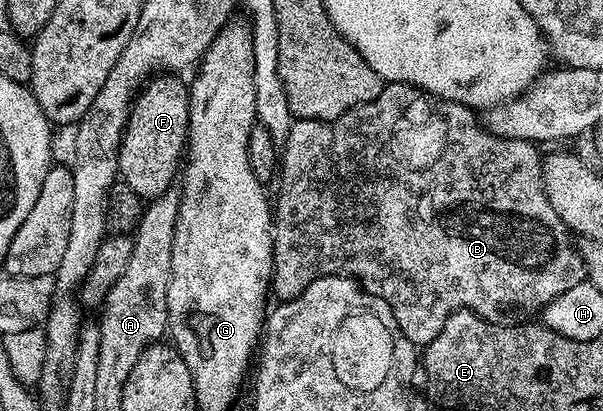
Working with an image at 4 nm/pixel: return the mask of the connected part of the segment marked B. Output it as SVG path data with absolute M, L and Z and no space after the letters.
M385 83L382 93L377 99L369 103L360 103L357 107L350 108L346 113L342 113L342 117L337 119L296 119L292 124L292 128L288 130L287 141L282 144L282 172L278 177L278 183L280 179L280 197L277 201L275 198L274 201L271 294L280 301L293 299L303 293L306 285L310 285L315 279L321 279L324 275L347 275L349 279L355 279L365 291L382 297L382 301L386 301L386 305L390 305L390 309L394 313L402 333L412 344L426 345L430 341L434 341L434 337L438 337L438 333L442 333L442 325L446 325L446 321L455 311L473 311L475 315L480 316L481 319L489 319L491 323L507 320L507 315L524 315L520 317L528 317L531 316L528 315L531 311L536 311L536 313L543 312L545 305L550 301L554 301L562 293L566 293L566 289L574 289L574 285L585 282L586 268L584 266L583 254L578 250L578 247L572 244L573 236L570 234L568 226L562 221L562 217L558 217L554 205L550 205L550 201L546 197L541 148L537 144L530 142L529 139L507 139L501 135L496 135L493 131L488 130L487 126L482 125L481 120L479 123L476 120L476 115L477 112L471 107L464 107L460 103L440 99L437 95L432 95L429 91L412 87L408 83Z

